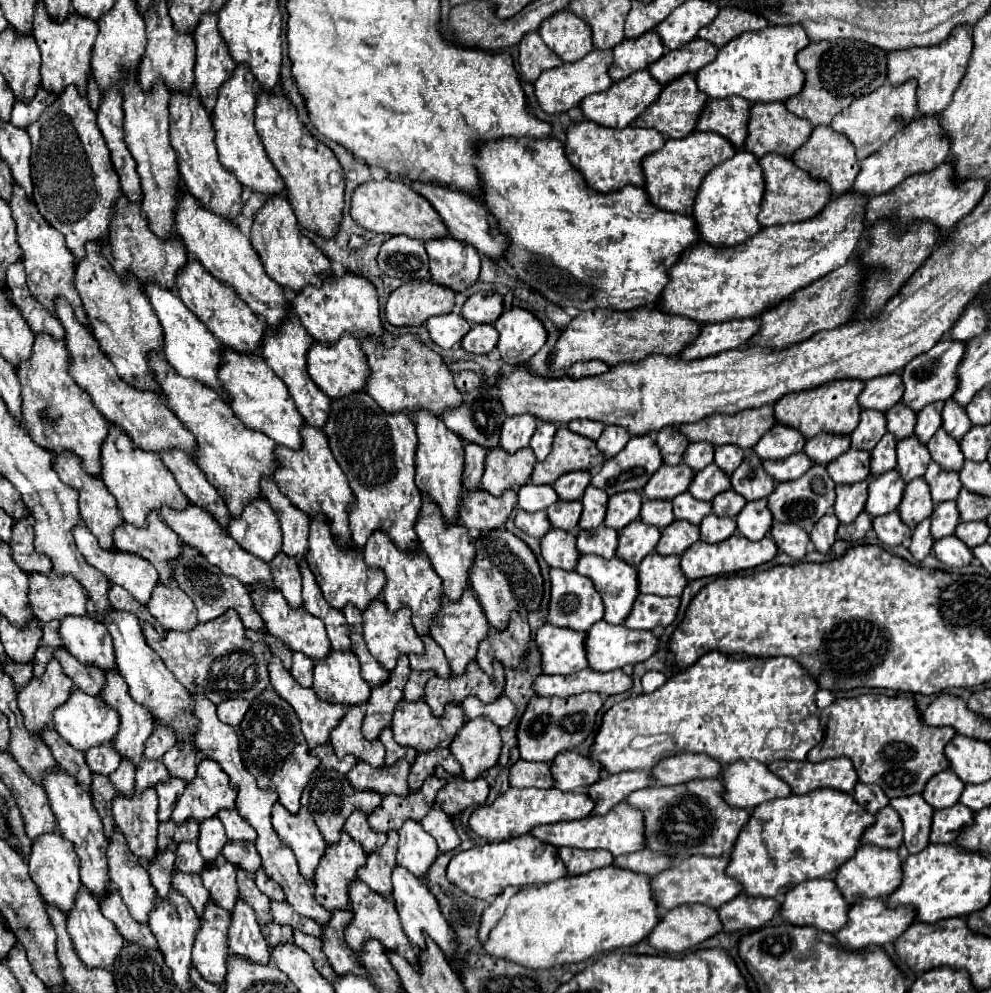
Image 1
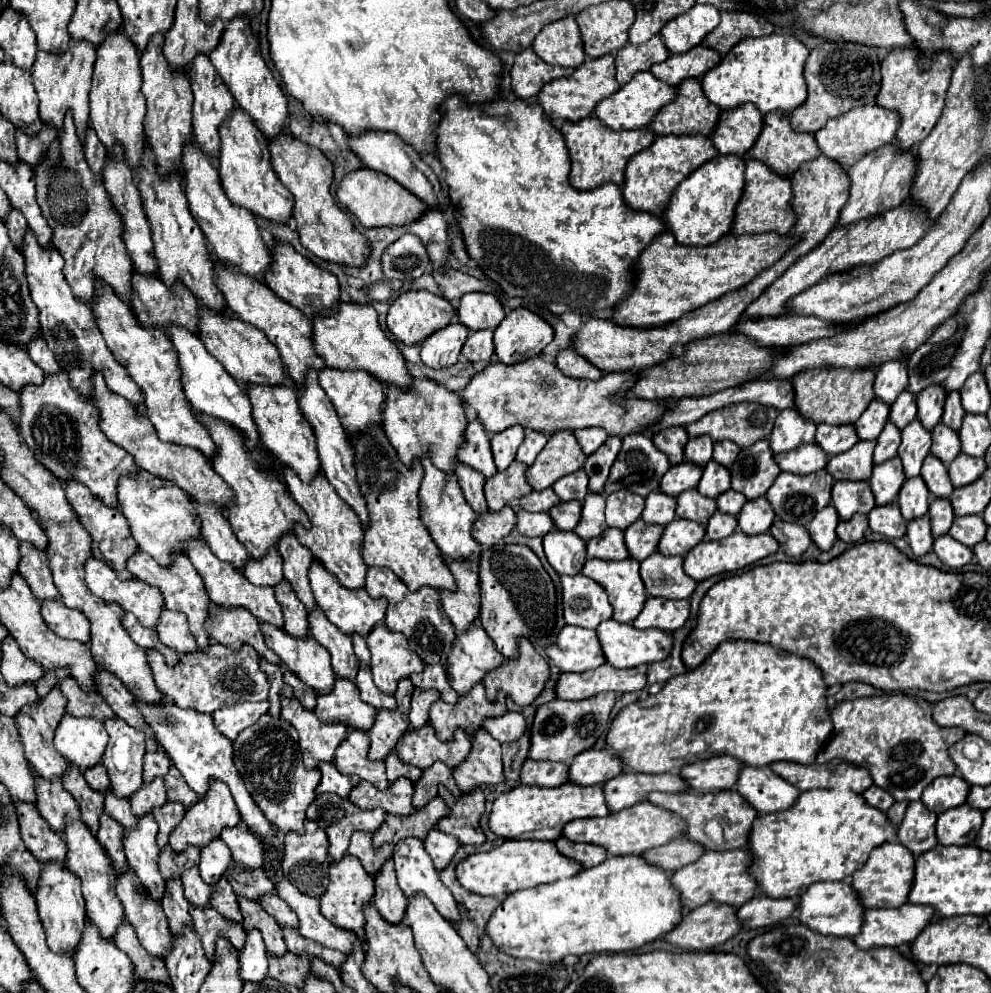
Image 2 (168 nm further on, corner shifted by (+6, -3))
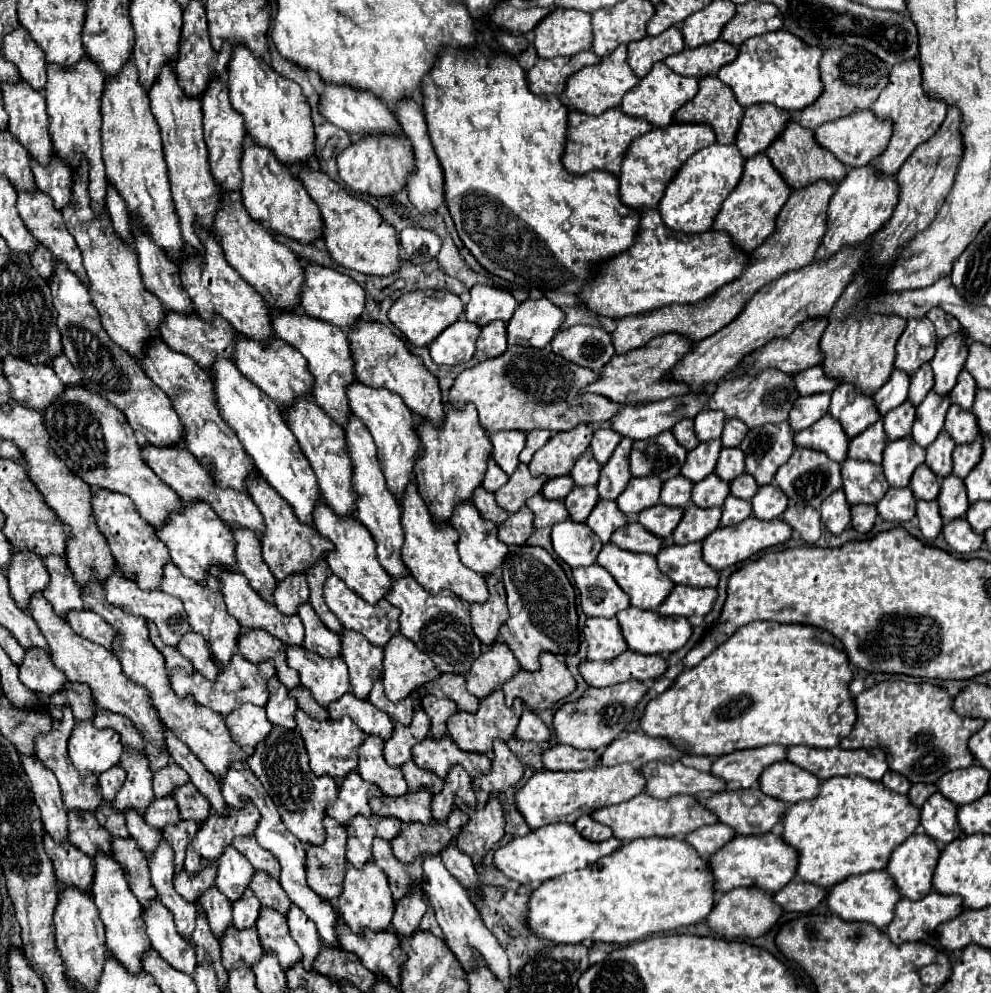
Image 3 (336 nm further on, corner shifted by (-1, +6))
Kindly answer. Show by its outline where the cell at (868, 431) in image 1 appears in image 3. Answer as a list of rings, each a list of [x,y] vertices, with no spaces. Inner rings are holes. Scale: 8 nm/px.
[[[893,370],[889,382],[883,388],[879,388],[873,396],[877,412],[885,416],[889,410],[903,404],[907,400],[907,388],[909,388],[909,376],[903,374],[901,370]]]

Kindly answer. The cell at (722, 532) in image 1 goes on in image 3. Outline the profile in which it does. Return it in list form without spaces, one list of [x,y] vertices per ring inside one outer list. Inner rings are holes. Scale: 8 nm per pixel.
[[[727,496],[721,510],[723,510],[721,526],[735,526],[751,516],[751,502],[735,498],[735,496]]]

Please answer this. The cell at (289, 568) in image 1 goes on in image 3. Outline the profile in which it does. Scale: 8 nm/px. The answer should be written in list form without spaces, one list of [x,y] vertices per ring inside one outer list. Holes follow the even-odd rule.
[[[309,602],[299,606],[299,618],[303,620],[303,626],[305,626],[305,640],[303,640],[305,648],[311,648],[311,652],[317,652],[325,658],[339,656],[339,650],[341,650],[339,636],[335,636],[335,632],[331,632],[319,620],[319,616],[315,614]]]

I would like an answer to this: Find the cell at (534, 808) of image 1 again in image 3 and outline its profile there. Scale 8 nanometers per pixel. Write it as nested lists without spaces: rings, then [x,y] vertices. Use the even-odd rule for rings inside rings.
[[[633,764],[611,766],[611,768],[591,768],[581,772],[549,772],[541,770],[533,774],[523,788],[515,792],[515,806],[527,826],[537,830],[547,824],[573,824],[579,816],[591,814],[603,806],[625,802],[643,790],[643,780],[635,776]]]

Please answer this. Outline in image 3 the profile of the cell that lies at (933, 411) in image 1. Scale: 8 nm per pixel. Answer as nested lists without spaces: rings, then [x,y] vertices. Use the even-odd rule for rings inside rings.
[[[957,332],[939,342],[937,354],[931,360],[931,368],[935,376],[935,386],[933,386],[935,394],[947,396],[951,392],[959,372],[965,366],[965,358],[967,358],[967,352],[963,352],[963,344],[959,344]]]

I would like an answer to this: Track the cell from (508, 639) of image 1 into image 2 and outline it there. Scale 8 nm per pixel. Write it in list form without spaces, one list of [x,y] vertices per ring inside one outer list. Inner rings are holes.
[[[520,641],[520,657],[504,661],[502,667],[490,671],[482,685],[486,687],[488,701],[496,701],[498,691],[504,691],[516,705],[530,705],[544,689],[550,677],[548,661],[534,649],[532,641]]]

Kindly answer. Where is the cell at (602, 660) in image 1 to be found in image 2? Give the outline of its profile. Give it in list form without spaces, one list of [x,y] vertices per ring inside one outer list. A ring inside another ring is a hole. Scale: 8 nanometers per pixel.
[[[608,619],[608,621],[602,621],[596,631],[598,631],[600,643],[602,643],[606,661],[618,669],[664,661],[672,651],[672,635],[666,631],[660,631],[660,629],[644,629],[642,631],[642,629],[636,629],[628,623],[618,623],[614,619]]]

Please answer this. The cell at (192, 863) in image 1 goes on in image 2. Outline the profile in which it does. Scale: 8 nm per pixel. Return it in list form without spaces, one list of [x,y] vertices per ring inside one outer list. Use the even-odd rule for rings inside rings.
[[[192,867],[188,869],[184,875],[182,875],[182,885],[184,885],[184,893],[186,893],[186,899],[196,905],[196,907],[210,907],[210,893],[212,893],[212,887],[204,885],[200,873],[198,873],[198,867]]]

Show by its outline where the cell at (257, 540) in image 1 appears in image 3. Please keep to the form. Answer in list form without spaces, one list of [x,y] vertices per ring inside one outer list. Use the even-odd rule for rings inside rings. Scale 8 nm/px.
[[[293,574],[287,576],[287,580],[277,582],[273,590],[273,598],[275,598],[275,606],[283,614],[297,614],[297,606],[309,600],[309,588],[305,576]]]

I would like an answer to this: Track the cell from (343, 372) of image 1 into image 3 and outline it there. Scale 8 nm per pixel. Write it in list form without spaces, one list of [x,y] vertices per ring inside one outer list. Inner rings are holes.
[[[351,382],[347,386],[347,400],[351,412],[355,412],[355,416],[359,416],[371,432],[387,486],[399,498],[403,494],[403,488],[407,486],[407,480],[413,478],[413,462],[421,452],[421,444],[415,434],[413,412],[409,412],[405,402],[395,392],[389,392],[387,388],[371,388],[361,382]]]

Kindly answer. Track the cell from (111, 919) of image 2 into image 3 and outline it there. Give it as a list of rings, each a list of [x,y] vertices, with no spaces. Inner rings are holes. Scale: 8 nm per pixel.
[[[95,852],[93,858],[93,886],[91,886],[91,896],[99,908],[101,922],[105,924],[105,934],[107,934],[107,946],[111,954],[129,968],[129,972],[139,972],[141,970],[141,954],[151,948],[149,938],[145,934],[145,924],[141,920],[141,904],[135,900],[135,894],[129,890],[129,884],[125,880],[125,874],[119,866],[119,862],[105,854],[105,852]]]

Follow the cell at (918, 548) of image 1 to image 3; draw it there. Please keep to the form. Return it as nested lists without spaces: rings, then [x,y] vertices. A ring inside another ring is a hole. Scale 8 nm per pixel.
[[[937,500],[917,502],[917,518],[919,518],[919,528],[923,532],[925,542],[933,542],[943,530],[943,520],[939,516]]]

